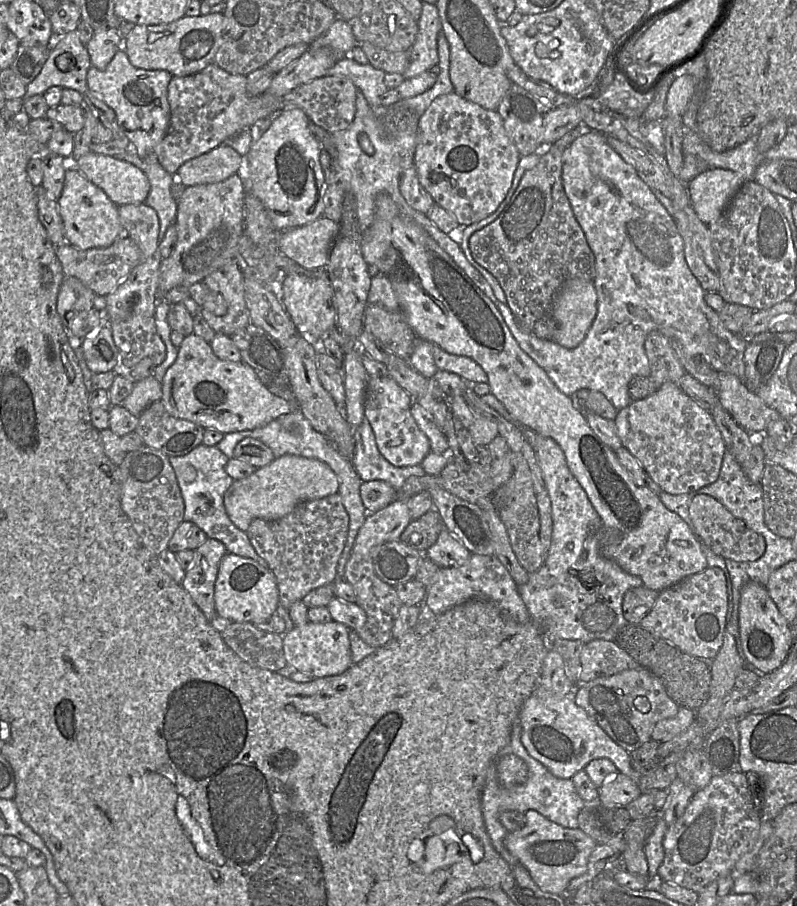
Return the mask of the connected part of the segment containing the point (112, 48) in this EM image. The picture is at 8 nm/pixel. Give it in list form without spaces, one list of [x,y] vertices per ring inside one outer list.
[[[117,29],[94,32],[86,44],[91,66],[105,70],[116,52],[122,49],[123,39]]]

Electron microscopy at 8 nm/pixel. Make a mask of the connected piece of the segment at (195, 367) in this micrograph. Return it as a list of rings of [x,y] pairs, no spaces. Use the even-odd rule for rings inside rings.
[[[194,333],[184,336],[177,349],[177,358],[167,369],[161,381],[162,396],[160,401],[170,415],[226,434],[262,427],[279,416],[292,411],[291,404],[272,394],[261,383],[255,371],[249,365],[241,361],[233,362],[218,358],[213,353],[210,344]]]

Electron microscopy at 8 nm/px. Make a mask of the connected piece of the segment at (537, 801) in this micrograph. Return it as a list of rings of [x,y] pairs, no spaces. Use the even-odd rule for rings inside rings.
[[[519,723],[513,725],[510,741],[501,751],[501,756],[514,754],[521,758],[528,767],[528,778],[520,785],[514,787],[502,786],[497,778],[496,762],[488,768],[487,778],[481,795],[481,809],[484,825],[492,845],[502,858],[511,866],[518,863],[505,848],[504,839],[508,831],[500,823],[499,815],[506,810],[516,810],[525,813],[528,810],[536,810],[547,819],[566,828],[578,828],[578,814],[585,807],[586,802],[578,794],[572,779],[563,779],[554,776],[541,762],[529,755],[520,740],[521,727]]]

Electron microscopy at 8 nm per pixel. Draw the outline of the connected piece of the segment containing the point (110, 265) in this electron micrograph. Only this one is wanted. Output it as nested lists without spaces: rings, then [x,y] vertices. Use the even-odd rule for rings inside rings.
[[[127,236],[116,239],[104,248],[78,249],[69,243],[53,246],[64,275],[79,279],[96,295],[101,296],[112,292],[142,260],[140,248]]]

